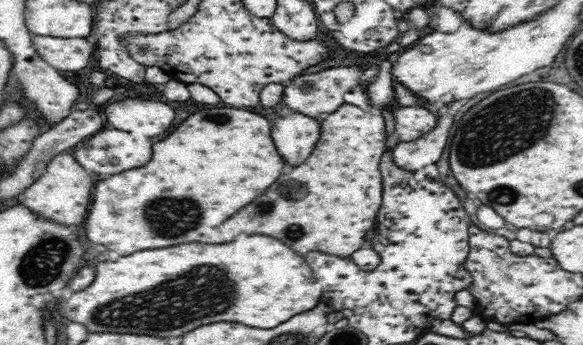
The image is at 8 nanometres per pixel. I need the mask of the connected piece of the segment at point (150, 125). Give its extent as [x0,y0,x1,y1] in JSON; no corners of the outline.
[104,97,174,137]

